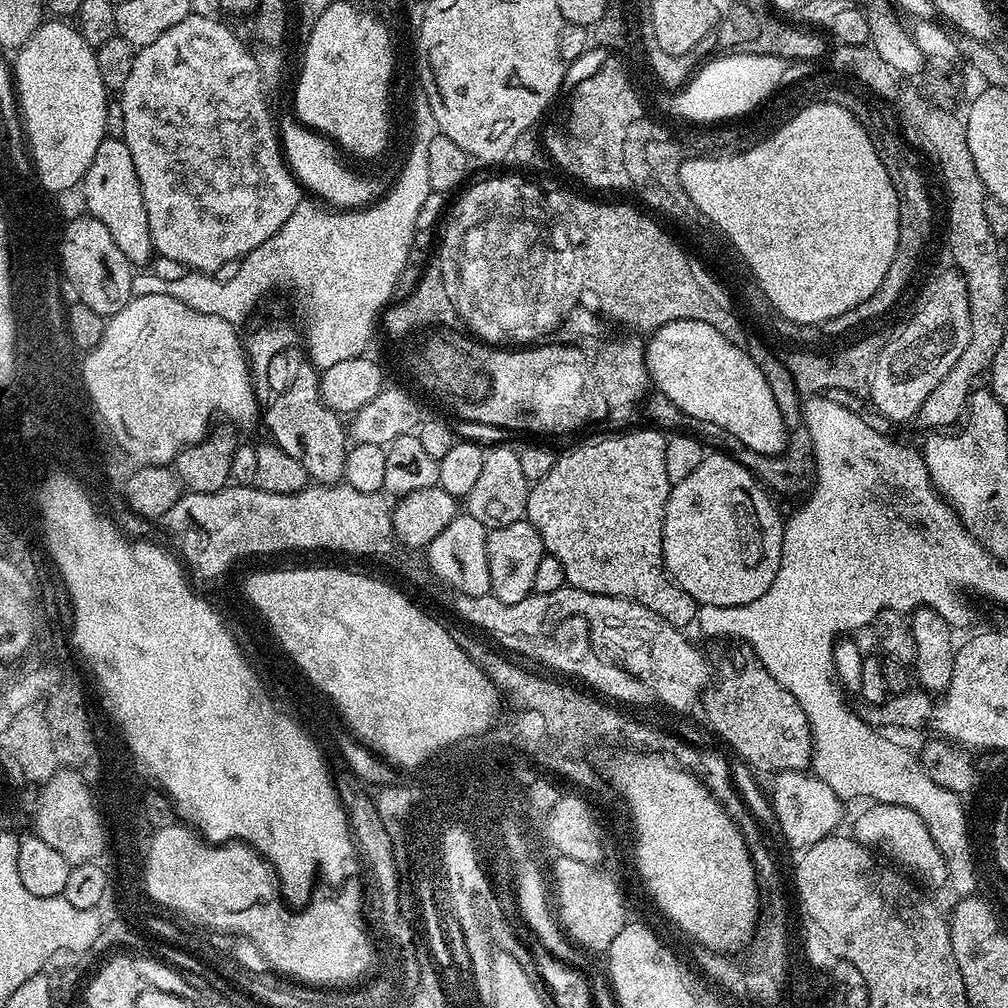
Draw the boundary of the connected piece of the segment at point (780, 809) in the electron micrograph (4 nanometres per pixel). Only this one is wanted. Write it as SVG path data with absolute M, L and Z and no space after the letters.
M805 771L777 773L773 780L770 801L775 823L796 850L803 850L839 829L837 826L842 818L844 802L828 784Z

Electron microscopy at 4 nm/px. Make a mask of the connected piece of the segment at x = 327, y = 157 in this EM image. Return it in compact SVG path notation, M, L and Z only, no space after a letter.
M289 112L283 115L281 121L279 119L278 135L281 141L281 151L285 155L285 160L288 161L289 168L292 169L293 175L300 180L301 185L307 191L312 190L326 200L325 203L333 207L342 210L368 207L371 203L376 203L398 177L396 158L390 162L390 168L383 173L373 172L373 174L364 176L351 170L340 160L341 153L333 141L292 118Z

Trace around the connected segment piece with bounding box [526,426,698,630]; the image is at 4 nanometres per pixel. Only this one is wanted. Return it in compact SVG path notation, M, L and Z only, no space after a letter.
M655 427L588 440L573 452L557 455L546 478L528 490L526 519L538 530L547 555L558 558L564 579L578 590L636 600L681 630L696 619L697 602L676 585L664 567L662 526L670 485L666 478L666 436Z

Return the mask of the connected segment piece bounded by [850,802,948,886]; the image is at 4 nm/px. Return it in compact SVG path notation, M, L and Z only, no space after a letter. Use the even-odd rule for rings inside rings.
M875 802L869 803L865 808L868 809L857 814L856 821L850 829L851 835L859 844L863 844L869 850L875 850L881 857L889 856L884 858L901 869L909 868L904 870L911 873L917 881L925 880L928 884L947 885L948 871L944 855L940 853L934 838L929 834L928 821L921 813L906 806Z

